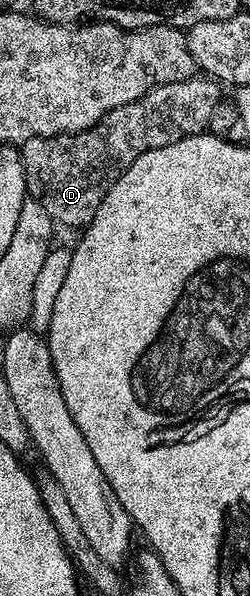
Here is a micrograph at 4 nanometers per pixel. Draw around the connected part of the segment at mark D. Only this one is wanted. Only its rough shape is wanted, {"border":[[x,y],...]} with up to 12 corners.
{"border":[[213,77],[21,144],[27,196],[85,228],[136,157],[206,131]]}

